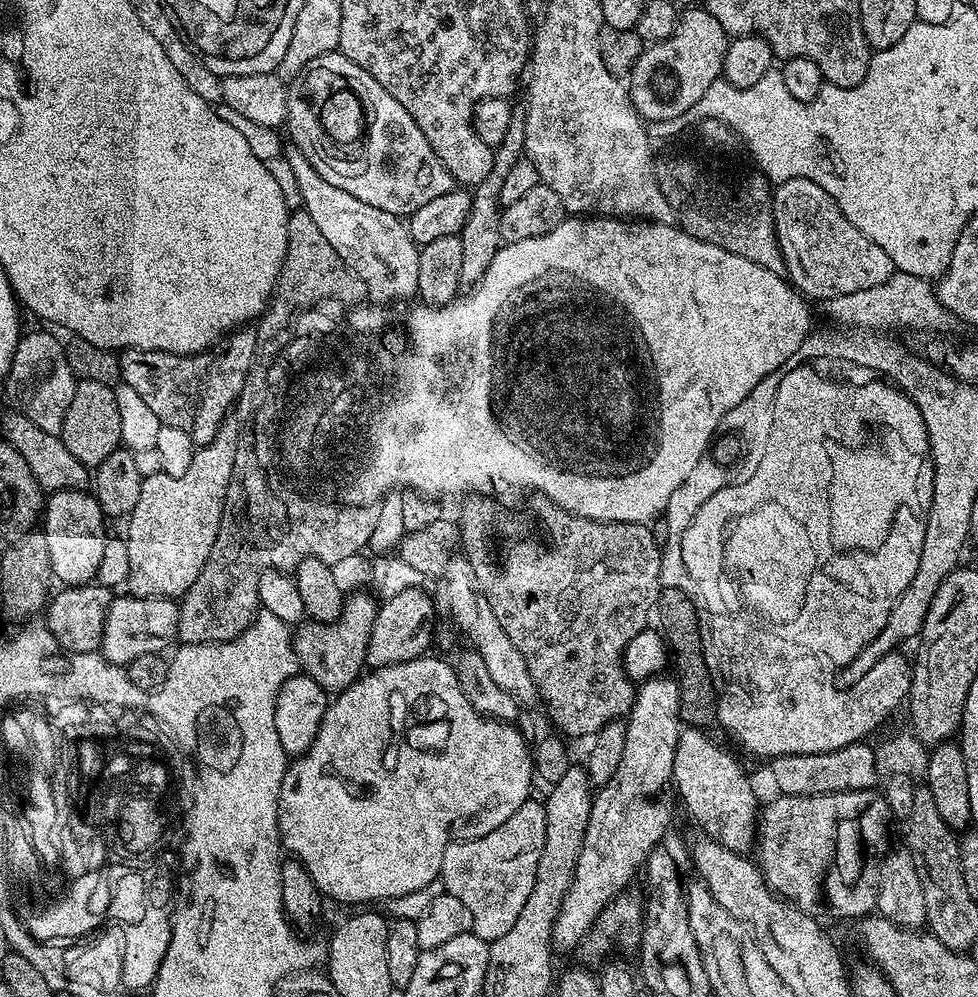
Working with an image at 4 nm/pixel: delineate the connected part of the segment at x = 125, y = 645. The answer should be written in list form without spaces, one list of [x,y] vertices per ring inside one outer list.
[[[127,594],[117,595],[108,607],[99,651],[108,663],[121,666],[126,666],[141,654],[163,653],[164,647],[176,640],[179,613],[177,601],[172,598],[163,596],[138,598]]]

